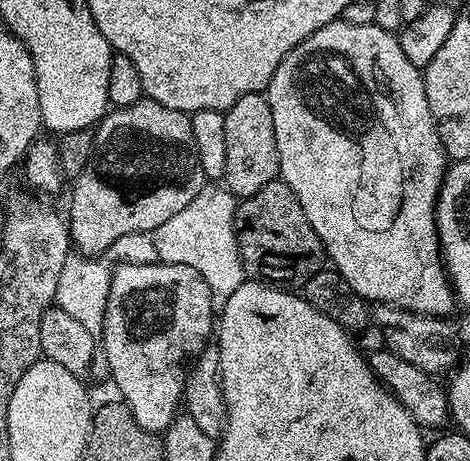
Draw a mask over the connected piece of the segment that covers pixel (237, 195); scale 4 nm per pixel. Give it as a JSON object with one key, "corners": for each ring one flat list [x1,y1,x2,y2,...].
{"corners":[[264,93,248,94,224,111,226,124,226,170,223,186,237,200,255,196,263,184,278,181,281,173,275,124,271,121,269,99]]}

